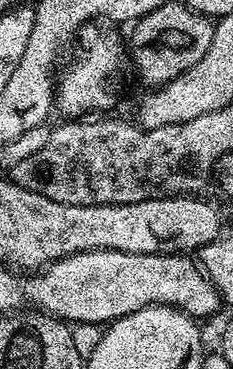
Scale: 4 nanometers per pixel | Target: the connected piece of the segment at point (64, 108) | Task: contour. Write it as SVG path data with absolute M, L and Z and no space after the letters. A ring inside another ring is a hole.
M90 21L76 32L77 60L60 72L55 83L55 107L65 117L89 117L92 111L109 113L121 91L121 70L127 67L127 47L121 44L120 30Z

